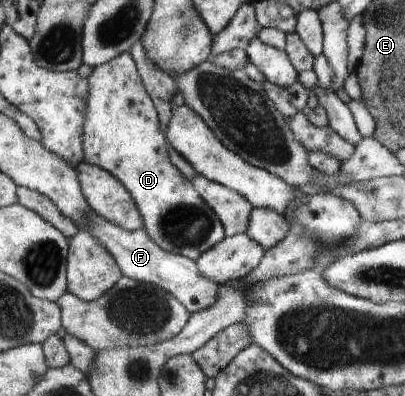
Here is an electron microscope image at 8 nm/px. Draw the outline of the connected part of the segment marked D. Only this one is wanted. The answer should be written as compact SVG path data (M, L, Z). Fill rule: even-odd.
M130 52L122 54L104 65L95 67L88 79L91 92L83 137L85 161L108 170L123 182L143 214L147 235L162 249L197 262L204 252L224 241L227 237L225 227L212 206L198 193L193 181L186 179L171 160L169 141L161 125L159 110L156 109L151 94L147 92L143 78L140 77L135 57Z

